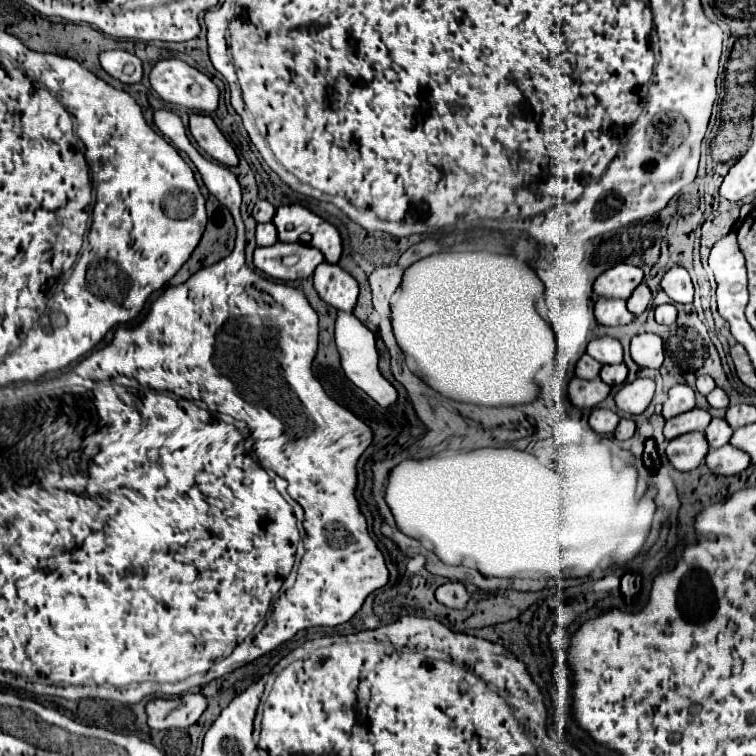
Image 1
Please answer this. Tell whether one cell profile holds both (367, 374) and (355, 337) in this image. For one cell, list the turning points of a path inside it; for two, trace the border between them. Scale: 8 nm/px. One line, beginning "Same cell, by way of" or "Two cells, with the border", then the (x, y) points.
Same cell, by way of (359, 356)

